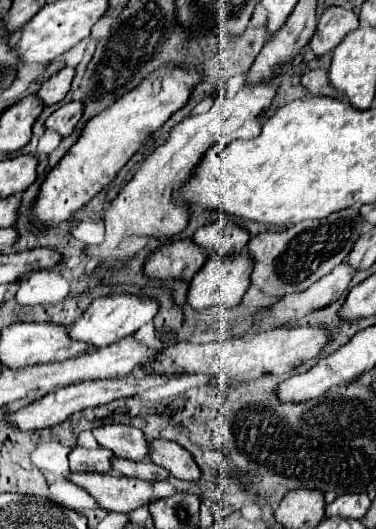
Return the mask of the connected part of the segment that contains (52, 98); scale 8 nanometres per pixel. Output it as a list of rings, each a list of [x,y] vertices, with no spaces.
[[[62,67],[58,73],[54,73],[50,79],[42,83],[38,97],[44,101],[44,105],[60,103],[70,91],[72,79],[74,79],[74,67]]]

